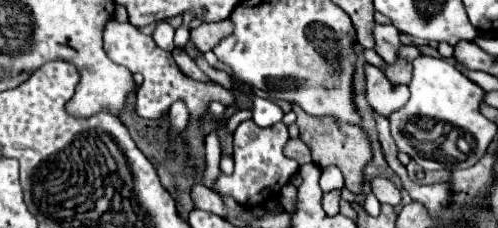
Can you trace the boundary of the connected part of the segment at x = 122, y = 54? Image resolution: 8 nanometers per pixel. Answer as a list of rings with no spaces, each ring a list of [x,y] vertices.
[[[109,20],[105,24],[105,30],[103,30],[103,42],[105,42],[105,52],[107,56],[115,62],[115,64],[121,64],[125,66],[127,70],[131,72],[139,72],[145,76],[145,82],[143,86],[137,90],[137,102],[135,102],[135,112],[139,118],[161,118],[175,100],[185,100],[187,108],[189,108],[189,114],[191,114],[191,122],[189,122],[189,130],[187,130],[187,146],[191,150],[191,156],[189,156],[189,166],[193,168],[193,176],[195,176],[195,182],[199,180],[199,170],[203,168],[203,152],[205,152],[205,144],[203,144],[203,136],[199,132],[201,128],[201,120],[205,118],[205,112],[209,108],[209,102],[211,100],[219,100],[223,102],[225,106],[227,104],[233,104],[233,96],[229,90],[225,90],[223,86],[215,84],[215,82],[209,82],[209,84],[203,84],[203,82],[197,82],[189,76],[185,76],[171,52],[165,52],[161,50],[153,38],[145,38],[145,34],[141,34],[137,28],[131,28],[131,24],[121,24],[117,20]]]

